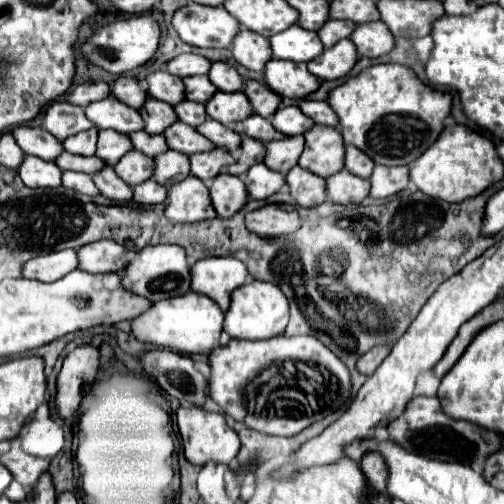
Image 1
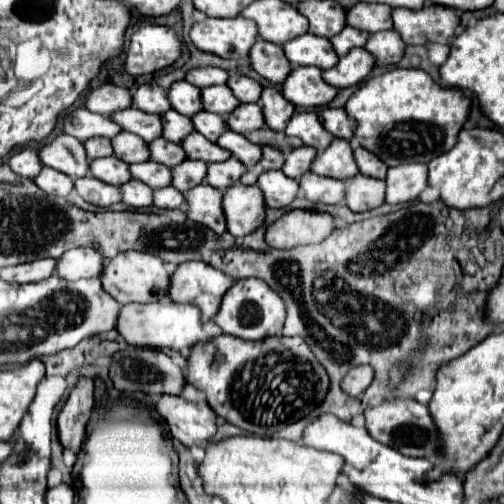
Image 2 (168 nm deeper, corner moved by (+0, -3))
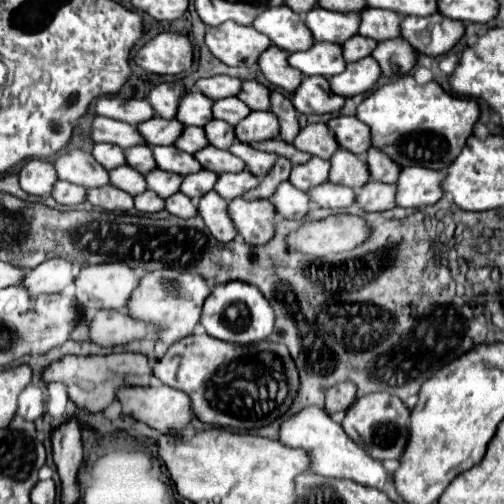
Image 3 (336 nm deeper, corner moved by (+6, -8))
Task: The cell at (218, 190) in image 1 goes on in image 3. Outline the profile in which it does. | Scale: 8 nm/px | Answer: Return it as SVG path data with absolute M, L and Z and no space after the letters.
M234 198L228 204L228 214L234 222L238 236L246 244L266 244L274 234L272 218L276 210L270 200L244 200Z

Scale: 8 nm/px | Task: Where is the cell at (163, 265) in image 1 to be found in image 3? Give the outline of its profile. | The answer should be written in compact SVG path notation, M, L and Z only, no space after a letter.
M124 262L84 266L76 276L76 298L90 310L126 310L140 278Z

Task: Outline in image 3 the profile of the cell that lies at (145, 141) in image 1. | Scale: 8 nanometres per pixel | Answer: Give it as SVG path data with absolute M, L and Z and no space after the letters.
M154 146L154 148L152 148L152 154L154 154L156 166L158 166L160 170L174 172L174 174L180 174L180 176L198 172L198 170L202 168L200 162L194 160L192 154L180 152L178 148L172 148L172 146Z

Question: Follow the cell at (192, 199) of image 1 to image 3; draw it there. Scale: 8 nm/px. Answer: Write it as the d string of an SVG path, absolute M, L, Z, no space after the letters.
M214 190L204 194L198 202L198 214L218 242L230 242L236 238L236 230L232 228L232 220L228 220L226 206L228 202L220 198Z

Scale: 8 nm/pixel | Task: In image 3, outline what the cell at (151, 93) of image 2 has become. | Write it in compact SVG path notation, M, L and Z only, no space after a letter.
M170 82L170 84L154 86L150 90L150 94L146 96L146 100L154 108L156 116L170 120L170 118L176 116L176 104L178 104L182 94L184 94L184 88L180 84L176 84L176 82Z

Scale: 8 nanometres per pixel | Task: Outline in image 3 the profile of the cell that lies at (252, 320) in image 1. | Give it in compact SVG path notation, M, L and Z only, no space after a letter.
M228 282L212 290L212 296L208 296L208 304L204 304L204 320L200 322L214 338L236 344L252 344L266 340L272 334L274 310L256 286L246 282Z

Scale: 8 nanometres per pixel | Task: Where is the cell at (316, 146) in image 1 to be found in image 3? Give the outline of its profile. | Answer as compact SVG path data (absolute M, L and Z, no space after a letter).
M338 148L330 158L330 182L348 186L352 190L360 190L368 180L368 166L362 156L356 156L344 148Z

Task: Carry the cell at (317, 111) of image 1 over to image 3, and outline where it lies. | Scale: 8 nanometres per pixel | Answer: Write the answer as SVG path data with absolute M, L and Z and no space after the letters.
M336 116L326 122L326 126L334 132L338 144L354 154L364 154L368 144L368 126L356 120L356 116Z

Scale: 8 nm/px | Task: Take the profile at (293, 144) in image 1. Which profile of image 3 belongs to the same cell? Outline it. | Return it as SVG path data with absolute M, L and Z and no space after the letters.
M312 156L308 162L292 166L292 172L290 172L288 180L296 188L300 188L300 190L306 192L308 188L312 188L312 186L322 184L324 180L328 180L328 160Z

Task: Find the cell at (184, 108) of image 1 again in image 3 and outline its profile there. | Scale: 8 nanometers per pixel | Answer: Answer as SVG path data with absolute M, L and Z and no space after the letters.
M210 120L204 126L204 132L206 132L208 142L212 146L216 146L216 148L222 148L222 150L228 150L228 146L232 144L232 140L236 138L234 136L234 126L230 126L224 120Z

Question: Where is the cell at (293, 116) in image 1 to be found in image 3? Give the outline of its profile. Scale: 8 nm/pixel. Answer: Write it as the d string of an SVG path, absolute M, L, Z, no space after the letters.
M308 124L306 128L300 128L300 132L292 144L298 150L304 150L304 152L324 158L324 160L328 160L332 156L332 152L338 148L336 138L332 136L332 132L328 132L328 128L324 124Z

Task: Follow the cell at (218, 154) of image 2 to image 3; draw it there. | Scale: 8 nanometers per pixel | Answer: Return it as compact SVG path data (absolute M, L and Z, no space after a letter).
M206 146L206 148L198 150L194 154L194 158L202 164L202 168L212 170L216 174L244 170L244 162L238 156L230 154L228 150L218 150L218 148L212 148L212 146Z

